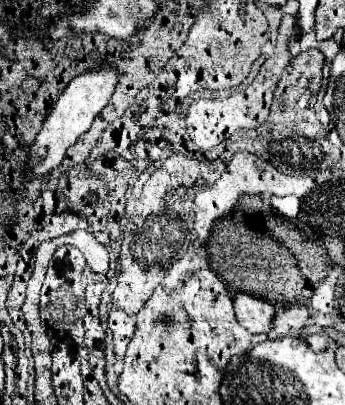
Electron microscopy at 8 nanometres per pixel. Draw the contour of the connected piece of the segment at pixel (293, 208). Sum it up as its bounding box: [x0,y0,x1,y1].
[271,197,299,217]

